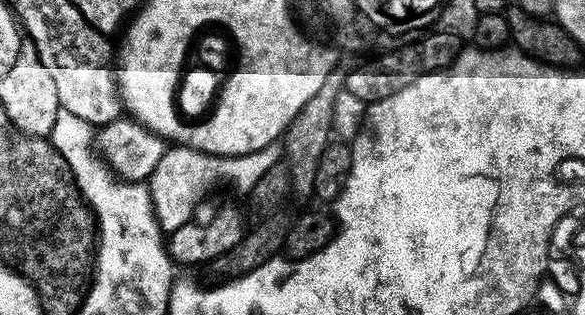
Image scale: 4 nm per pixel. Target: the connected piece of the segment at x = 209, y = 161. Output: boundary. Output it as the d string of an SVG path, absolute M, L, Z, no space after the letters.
M278 142L245 155L203 154L180 145L166 148L162 160L155 167L155 173L147 181L152 195L153 211L162 232L168 235L179 229L179 225L190 222L197 205L197 196L214 181L229 179L235 188L248 193L259 178L270 167L279 163L282 157L283 149Z

